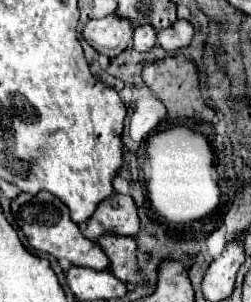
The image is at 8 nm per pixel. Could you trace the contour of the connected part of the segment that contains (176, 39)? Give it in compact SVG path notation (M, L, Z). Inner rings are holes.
M178 19L172 27L164 29L158 33L158 43L166 49L166 51L178 51L190 45L194 37L194 27L190 21Z

